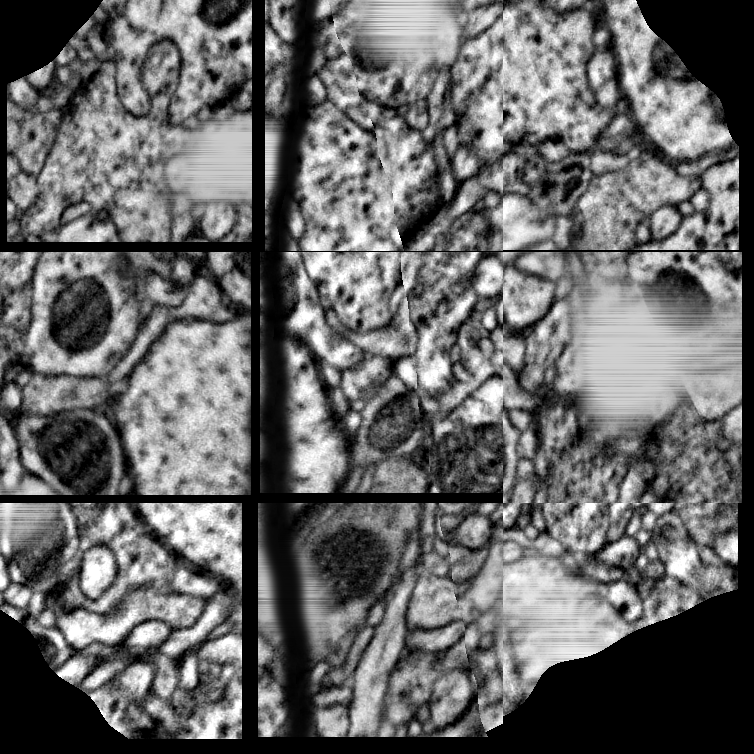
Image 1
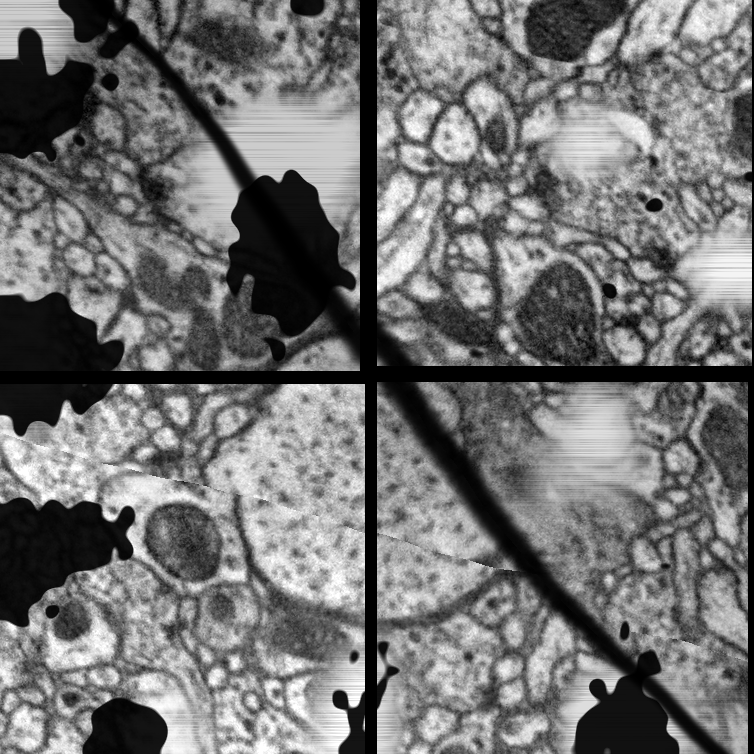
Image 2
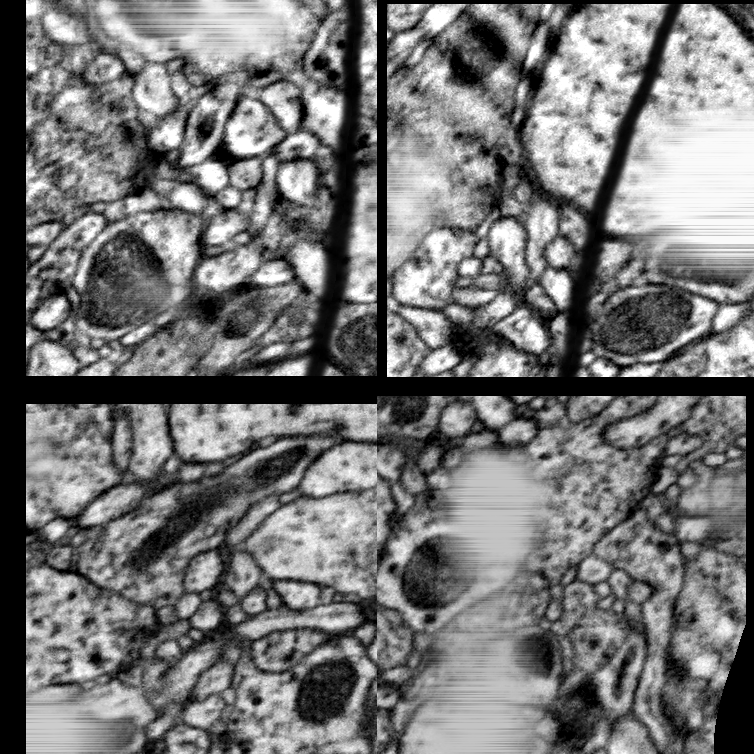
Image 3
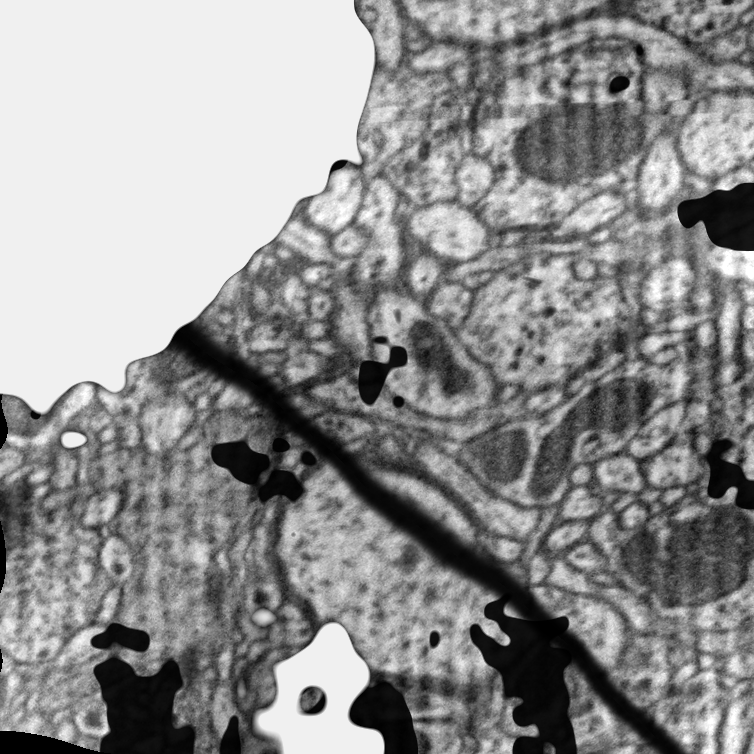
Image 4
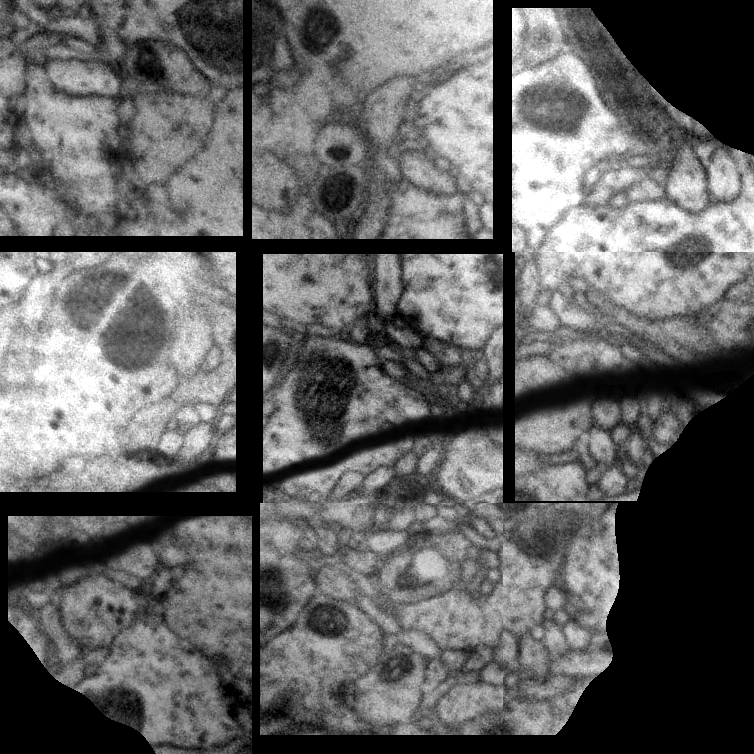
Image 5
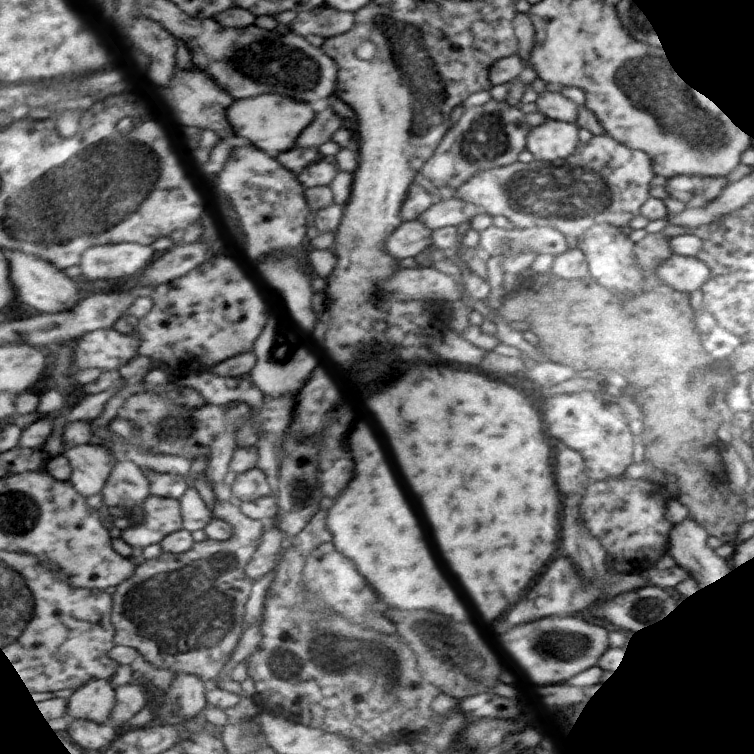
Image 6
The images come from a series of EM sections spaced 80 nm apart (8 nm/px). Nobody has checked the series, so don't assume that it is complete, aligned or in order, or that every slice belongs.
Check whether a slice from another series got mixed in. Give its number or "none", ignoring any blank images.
5

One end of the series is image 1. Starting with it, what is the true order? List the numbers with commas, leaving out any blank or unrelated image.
1, 3, 2, 4, 6

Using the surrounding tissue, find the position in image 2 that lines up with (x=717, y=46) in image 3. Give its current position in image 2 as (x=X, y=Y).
(x=304, y=403)

